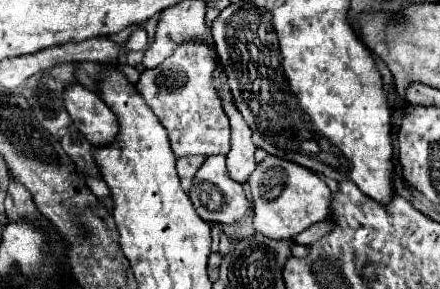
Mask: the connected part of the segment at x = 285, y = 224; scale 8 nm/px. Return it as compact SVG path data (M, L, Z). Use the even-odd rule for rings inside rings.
M268 156L250 176L250 192L254 198L254 228L272 240L290 240L308 226L328 218L330 188L312 170L294 162Z

